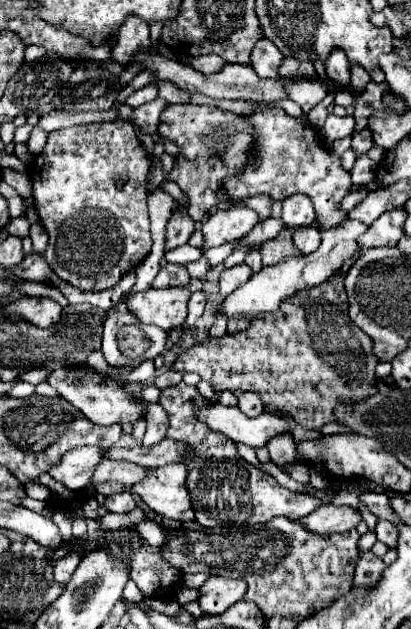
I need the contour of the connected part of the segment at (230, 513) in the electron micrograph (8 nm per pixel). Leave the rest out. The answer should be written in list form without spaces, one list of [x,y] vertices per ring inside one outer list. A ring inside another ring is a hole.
[[[186,383],[168,387],[160,395],[160,405],[168,413],[166,437],[174,441],[184,441],[190,447],[190,457],[184,463],[188,469],[186,487],[194,507],[196,523],[200,527],[216,529],[230,525],[256,525],[256,523],[268,523],[276,515],[294,521],[314,511],[318,505],[322,505],[322,501],[316,497],[286,491],[282,485],[276,483],[272,475],[246,463],[240,457],[236,443],[232,439],[226,439],[224,435],[210,431],[206,423],[198,421],[196,409],[208,407],[210,401],[204,399],[196,387],[188,387]]]

